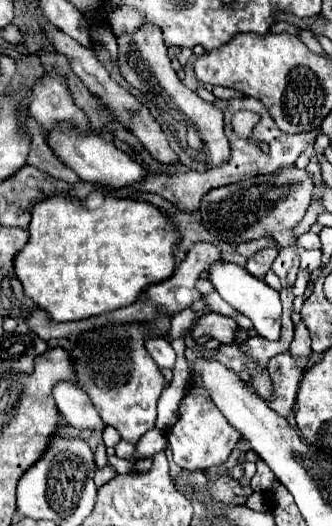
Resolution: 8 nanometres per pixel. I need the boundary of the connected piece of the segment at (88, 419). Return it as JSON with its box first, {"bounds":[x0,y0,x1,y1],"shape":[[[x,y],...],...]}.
{"bounds":[53,381,105,429],"shape":[[[59,381],[53,387],[53,399],[61,417],[77,429],[103,429],[105,423],[99,419],[91,399],[75,383]]]}

